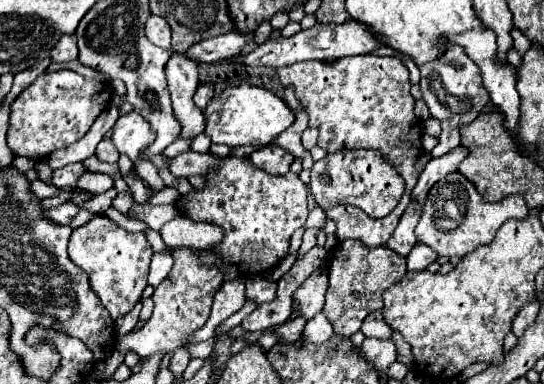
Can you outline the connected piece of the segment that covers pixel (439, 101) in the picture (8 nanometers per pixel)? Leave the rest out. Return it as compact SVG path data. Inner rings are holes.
M447 42L447 52L443 54L443 60L435 60L435 62L429 62L425 66L419 68L421 70L421 94L423 94L423 100L431 112L433 118L437 118L443 126L443 132L439 136L439 144L431 150L431 156L433 158L439 158L439 156L445 156L447 152L451 152L451 148L457 148L459 146L459 130L457 130L457 124L469 124L471 120L475 120L483 106L489 104L489 94L487 90L483 88L481 84L481 76L479 76L479 68L465 56L463 48L461 46L453 46ZM451 60L459 60L463 64L463 68L453 68Z

